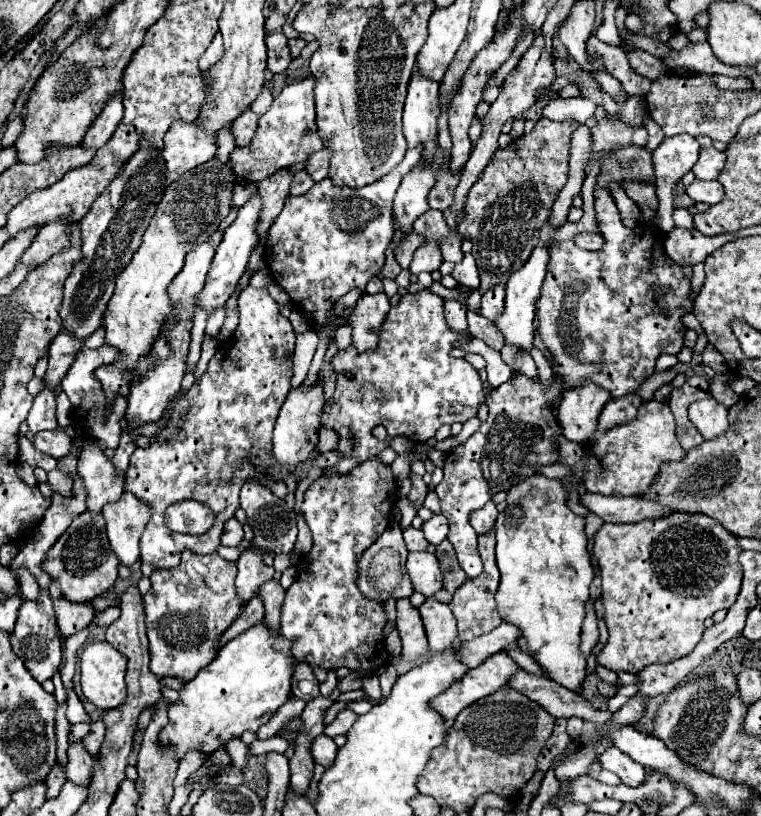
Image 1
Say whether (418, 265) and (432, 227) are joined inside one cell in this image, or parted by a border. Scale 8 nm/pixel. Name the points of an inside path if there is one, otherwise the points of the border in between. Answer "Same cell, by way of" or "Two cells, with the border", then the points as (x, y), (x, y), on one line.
Two cells, with the border (424, 243), (436, 243), (437, 247), (440, 249), (441, 259), (443, 259), (443, 261)

